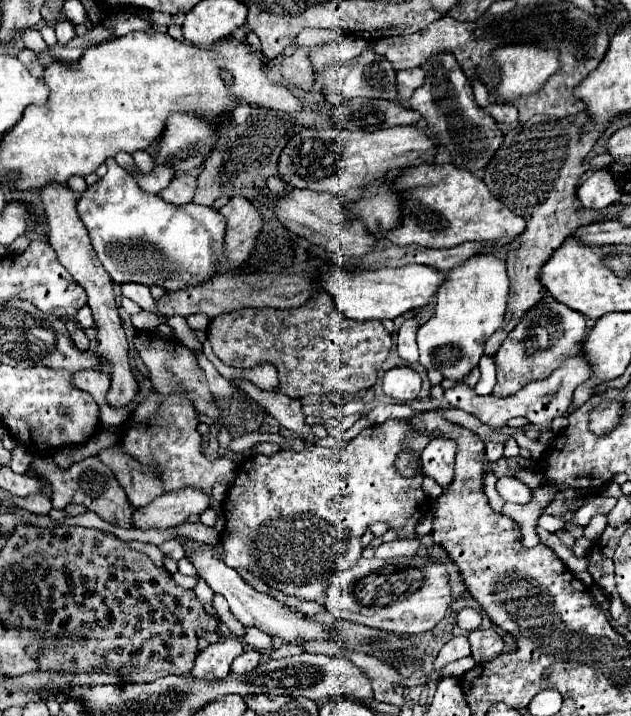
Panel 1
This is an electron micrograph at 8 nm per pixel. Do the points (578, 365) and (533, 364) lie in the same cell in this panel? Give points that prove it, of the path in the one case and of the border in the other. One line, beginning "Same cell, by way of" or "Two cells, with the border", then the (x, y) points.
Two cells, with the border (522, 390), (522, 387), (534, 381), (549, 379), (555, 368), (559, 367), (559, 364), (562, 364), (568, 357), (582, 352)

